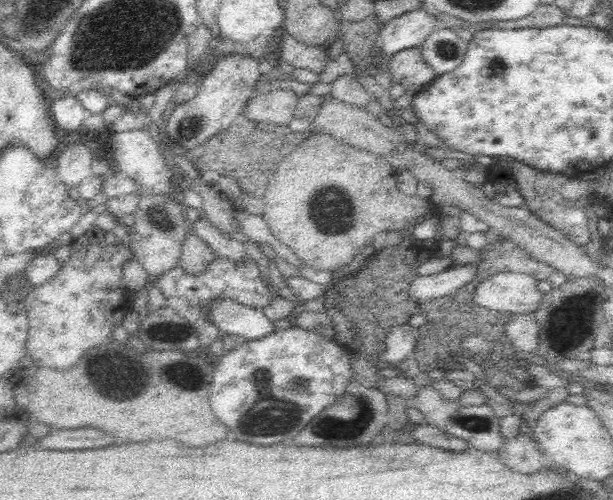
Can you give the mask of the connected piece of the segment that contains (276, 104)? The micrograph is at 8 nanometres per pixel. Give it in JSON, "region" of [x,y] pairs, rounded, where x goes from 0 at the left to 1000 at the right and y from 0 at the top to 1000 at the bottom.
{"region":[[[454,178],[439,184],[434,190],[416,188],[416,196],[406,196],[400,208],[400,236],[393,238],[416,244],[442,246],[445,250],[468,250],[485,228],[483,208],[489,188],[473,178]]]}

